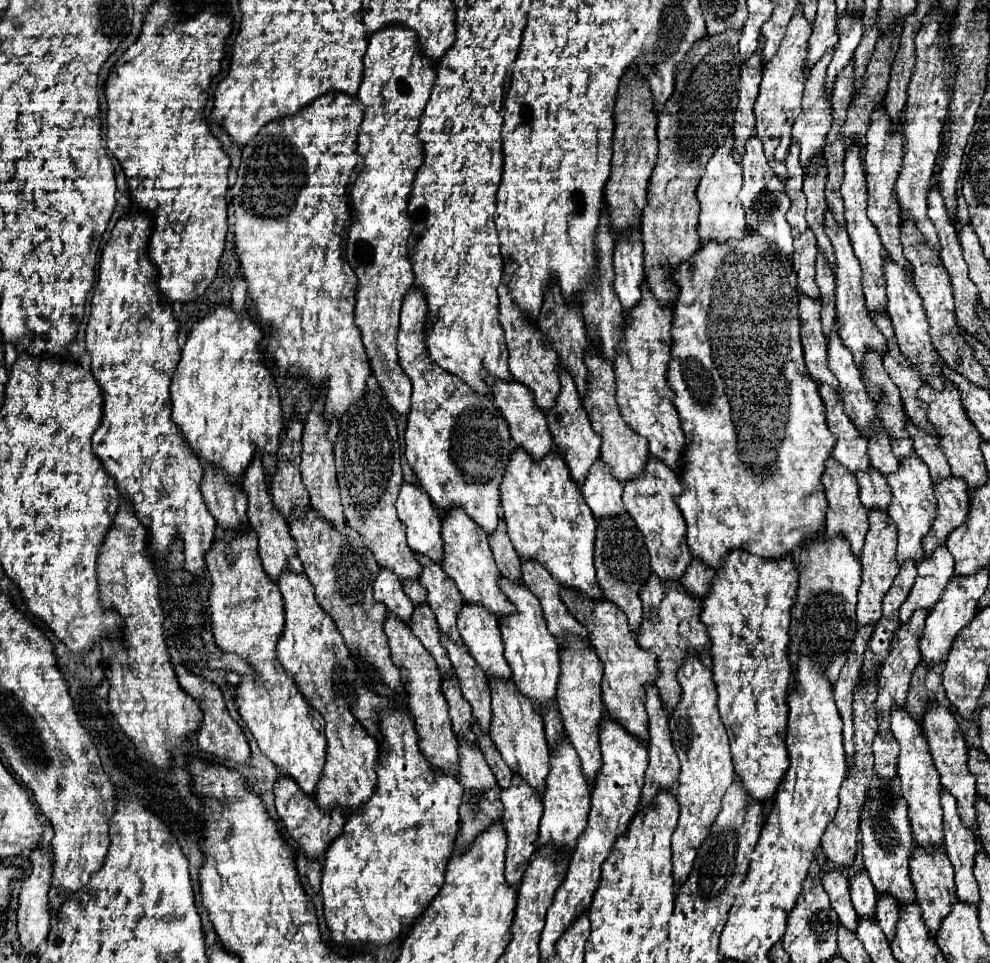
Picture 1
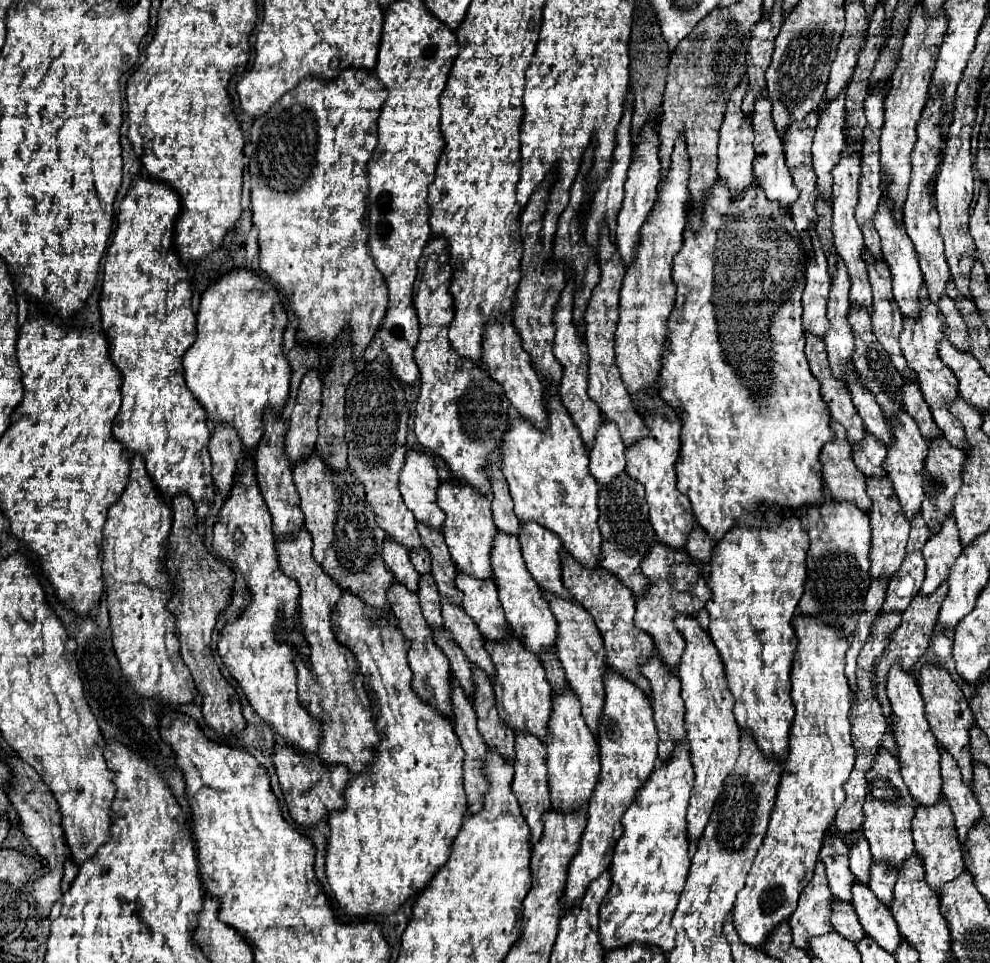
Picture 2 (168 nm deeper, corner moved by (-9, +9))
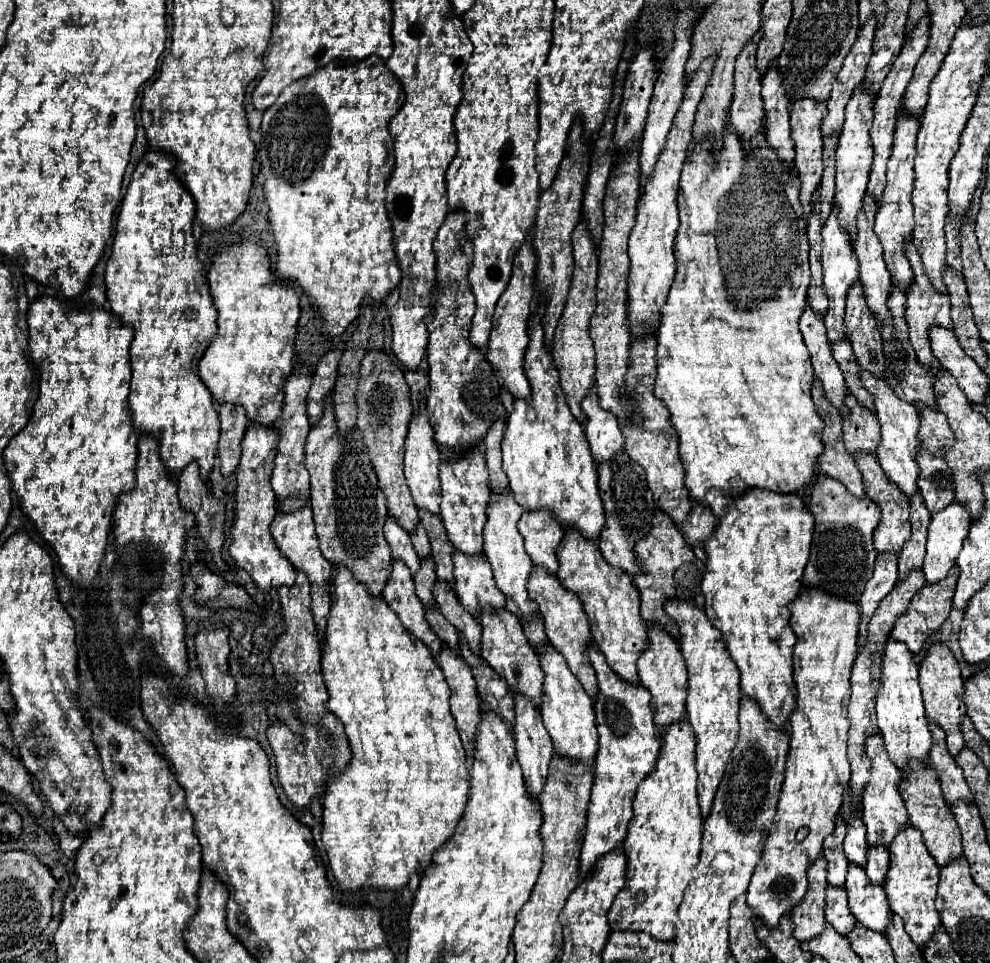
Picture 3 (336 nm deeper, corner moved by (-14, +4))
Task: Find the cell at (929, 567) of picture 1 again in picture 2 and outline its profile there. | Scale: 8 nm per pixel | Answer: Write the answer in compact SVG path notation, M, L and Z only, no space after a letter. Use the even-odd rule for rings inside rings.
M948 515L946 521L942 523L942 529L934 533L922 549L926 559L926 577L920 589L922 595L934 593L938 585L948 579L950 567L954 565L960 551L962 551L962 545L960 545L956 521L952 515Z

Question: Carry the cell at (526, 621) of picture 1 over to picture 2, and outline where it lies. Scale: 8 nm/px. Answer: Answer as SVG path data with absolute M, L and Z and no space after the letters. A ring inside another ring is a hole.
M496 531L496 537L494 537L494 543L492 543L490 563L492 563L494 581L498 585L498 595L500 595L508 625L512 627L512 631L516 635L522 637L522 643L532 653L540 655L540 653L548 651L556 641L558 623L556 623L550 607L548 607L546 599L542 597L542 589L536 585L536 581L532 579L532 575L528 573L528 569L522 561L518 537L510 537L508 533L498 533Z

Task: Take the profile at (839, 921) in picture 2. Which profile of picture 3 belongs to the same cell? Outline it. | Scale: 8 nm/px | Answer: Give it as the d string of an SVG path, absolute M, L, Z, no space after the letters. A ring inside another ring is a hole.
M829 886L829 888L827 888L825 916L827 916L827 922L829 922L841 936L847 936L847 934L851 932L851 928L855 928L857 920L855 920L855 916L853 916L851 910L849 910L845 888L835 888L835 886Z

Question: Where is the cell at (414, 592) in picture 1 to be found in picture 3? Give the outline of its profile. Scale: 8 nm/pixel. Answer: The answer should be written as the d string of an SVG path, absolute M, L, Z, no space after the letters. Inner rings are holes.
M419 524L417 530L411 534L411 540L413 540L413 548L415 552L419 554L419 558L429 558L431 556L431 544L429 544L429 538L427 538L427 532L423 530L423 526Z

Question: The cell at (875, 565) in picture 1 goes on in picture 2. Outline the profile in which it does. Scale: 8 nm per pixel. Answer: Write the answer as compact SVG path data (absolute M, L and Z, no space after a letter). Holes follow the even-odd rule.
M868 477L868 497L872 499L872 509L870 509L870 525L872 525L872 547L870 547L870 575L872 579L878 577L892 577L898 567L904 561L906 555L906 541L908 541L908 531L910 531L910 521L902 513L900 501L894 493L892 481L888 477Z

